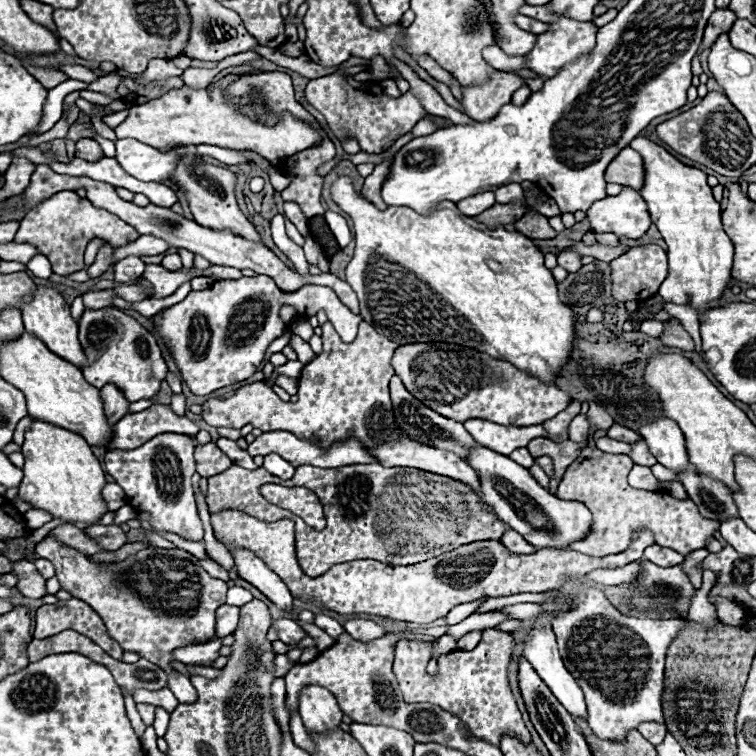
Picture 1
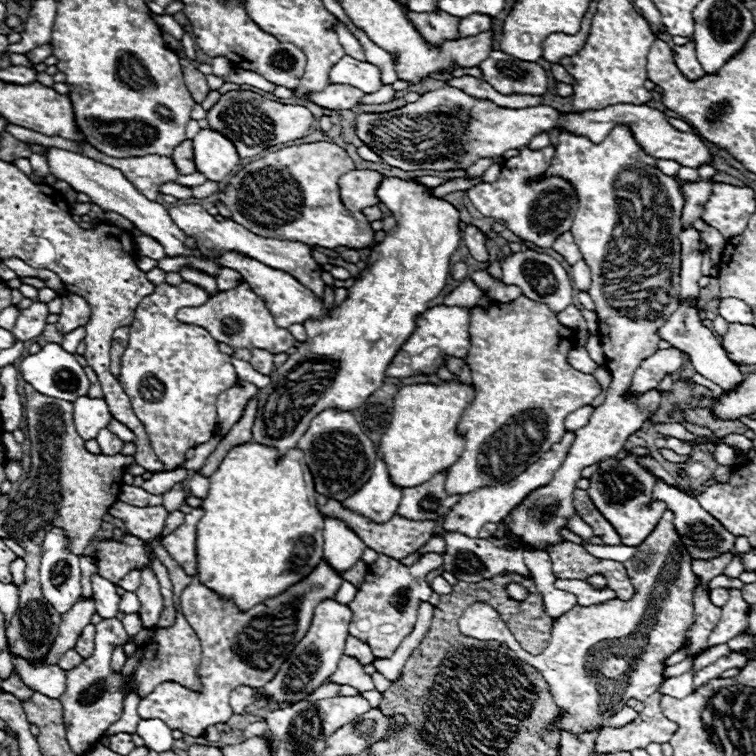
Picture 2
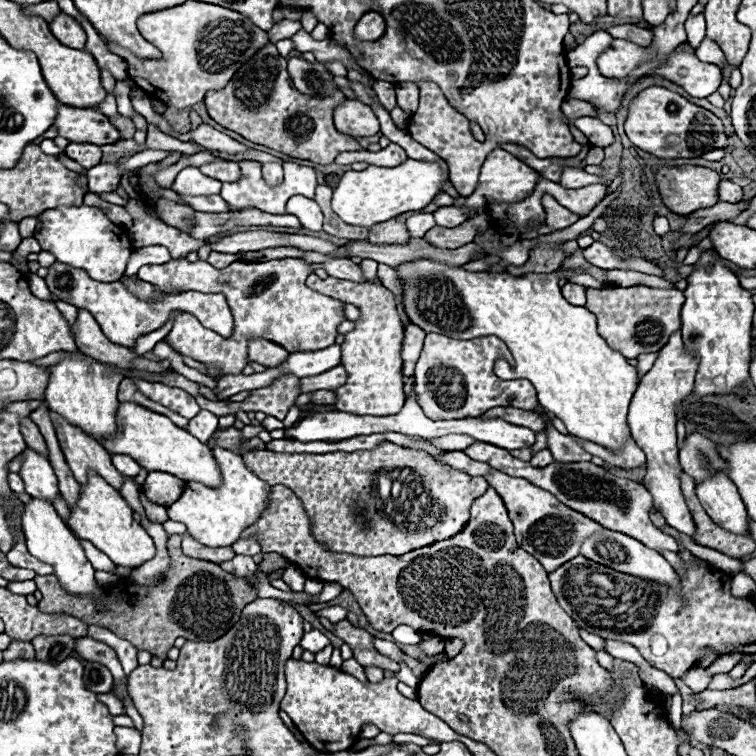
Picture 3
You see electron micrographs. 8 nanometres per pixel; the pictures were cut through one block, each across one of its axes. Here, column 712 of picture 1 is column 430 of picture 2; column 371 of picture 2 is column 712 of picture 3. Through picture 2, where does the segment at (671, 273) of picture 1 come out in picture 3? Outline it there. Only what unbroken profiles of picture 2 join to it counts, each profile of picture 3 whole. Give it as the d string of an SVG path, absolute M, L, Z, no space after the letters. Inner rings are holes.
M704 252L696 262L696 270L688 276L688 288L684 290L686 302L682 306L682 342L688 352L698 354L700 364L694 380L694 394L696 396L712 396L712 394L732 394L738 386L750 380L748 364L752 352L752 294L744 290L736 278L736 274L726 268L722 262L716 260L712 252Z

